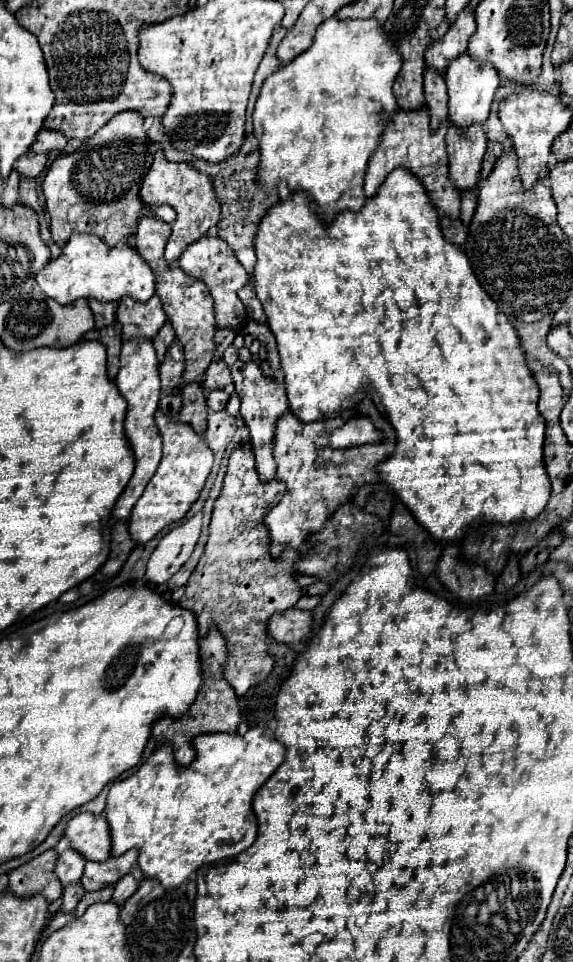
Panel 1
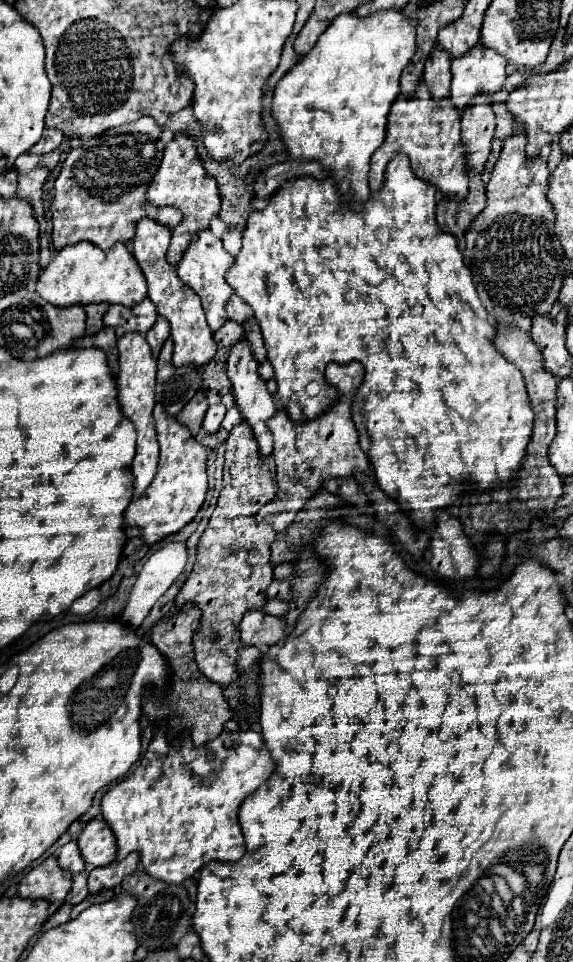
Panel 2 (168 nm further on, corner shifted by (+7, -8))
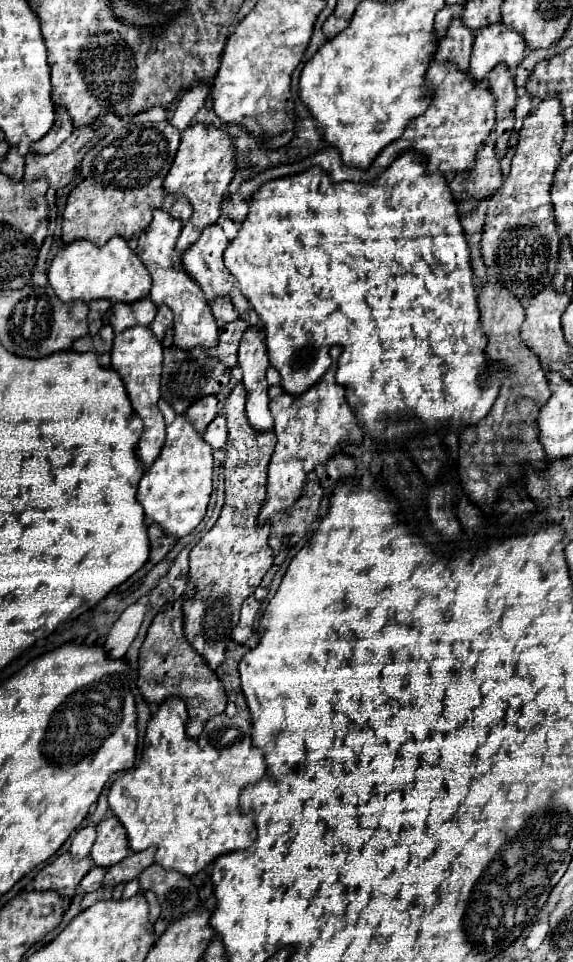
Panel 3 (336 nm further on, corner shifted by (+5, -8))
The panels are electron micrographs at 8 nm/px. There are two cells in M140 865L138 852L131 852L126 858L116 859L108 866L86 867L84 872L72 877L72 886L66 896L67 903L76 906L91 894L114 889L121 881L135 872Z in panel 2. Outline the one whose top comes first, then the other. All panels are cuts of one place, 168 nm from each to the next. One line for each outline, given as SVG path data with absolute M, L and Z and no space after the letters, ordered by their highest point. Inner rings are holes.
M131 852L126 858L113 860L108 866L92 867L87 877L89 893L97 894L102 890L114 889L125 877L133 874L139 865L138 852Z
M87 866L84 872L72 877L71 890L69 890L68 896L66 896L66 901L71 904L71 906L76 906L81 903L81 901L85 900L85 898L90 894L87 887L87 877L91 870L92 867Z

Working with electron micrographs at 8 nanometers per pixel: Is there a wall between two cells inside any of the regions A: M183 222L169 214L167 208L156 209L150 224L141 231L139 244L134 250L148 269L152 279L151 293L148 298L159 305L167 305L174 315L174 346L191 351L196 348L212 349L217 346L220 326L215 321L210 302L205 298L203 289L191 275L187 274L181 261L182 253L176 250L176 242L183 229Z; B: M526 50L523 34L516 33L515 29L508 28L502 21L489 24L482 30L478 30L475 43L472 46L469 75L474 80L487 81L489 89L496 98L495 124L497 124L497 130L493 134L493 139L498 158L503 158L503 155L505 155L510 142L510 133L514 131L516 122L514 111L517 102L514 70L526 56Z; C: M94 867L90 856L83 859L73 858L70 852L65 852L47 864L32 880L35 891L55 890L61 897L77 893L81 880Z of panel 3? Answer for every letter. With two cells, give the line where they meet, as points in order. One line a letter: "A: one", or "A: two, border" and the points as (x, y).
A: one
B: two, border (513, 70), (504, 62), (499, 62), (486, 74), (485, 79)
C: one

